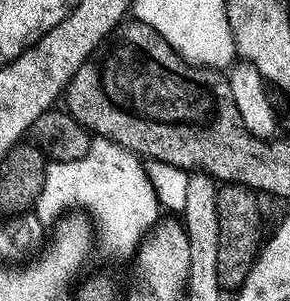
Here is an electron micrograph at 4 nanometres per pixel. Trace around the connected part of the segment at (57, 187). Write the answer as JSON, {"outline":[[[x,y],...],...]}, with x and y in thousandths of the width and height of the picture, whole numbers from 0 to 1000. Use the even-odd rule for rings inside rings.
{"outline":[[[331,455],[310,502],[283,515],[283,528],[255,528],[241,542],[179,535],[166,548],[152,618],[117,694],[155,741],[176,741],[217,694],[293,694],[331,731],[331,774],[345,784],[348,821],[376,827],[386,841],[407,837],[424,814],[452,821],[483,814],[500,774],[555,731],[548,721],[552,708],[559,711],[559,684],[510,591],[500,538],[434,488],[372,468],[359,455]]]}

